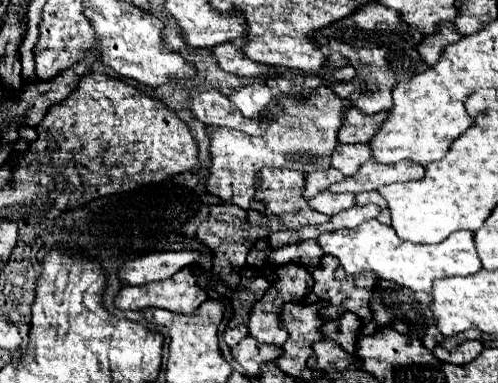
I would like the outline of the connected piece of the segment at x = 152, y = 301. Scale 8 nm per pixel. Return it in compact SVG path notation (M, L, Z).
M187 267L165 281L123 287L115 297L115 305L119 309L159 307L173 313L193 313L205 299L207 295L197 285L197 275Z

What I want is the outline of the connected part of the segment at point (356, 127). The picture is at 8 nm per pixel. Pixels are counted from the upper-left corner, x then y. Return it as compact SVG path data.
M347 109L343 117L343 125L337 133L339 143L367 143L369 137L377 131L377 125L385 121L387 111L375 113L375 115L365 115L357 109Z

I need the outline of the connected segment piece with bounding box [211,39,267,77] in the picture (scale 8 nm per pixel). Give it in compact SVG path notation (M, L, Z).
M235 39L231 43L221 43L215 45L211 49L211 55L217 59L217 65L233 75L241 75L241 77L261 77L267 73L267 67L255 61L245 59L245 55L241 53L241 45L243 39Z

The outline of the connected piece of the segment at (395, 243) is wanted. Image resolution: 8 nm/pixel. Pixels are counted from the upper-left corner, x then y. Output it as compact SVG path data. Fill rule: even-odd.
M369 219L357 225L355 229L325 231L315 241L317 245L321 245L323 253L335 255L347 273L373 273L375 277L395 281L411 291L429 293L431 283L437 277L467 277L481 269L481 261L477 261L477 251L473 249L471 231L451 233L445 241L437 245L413 245L395 237L391 225L383 225L377 219Z

